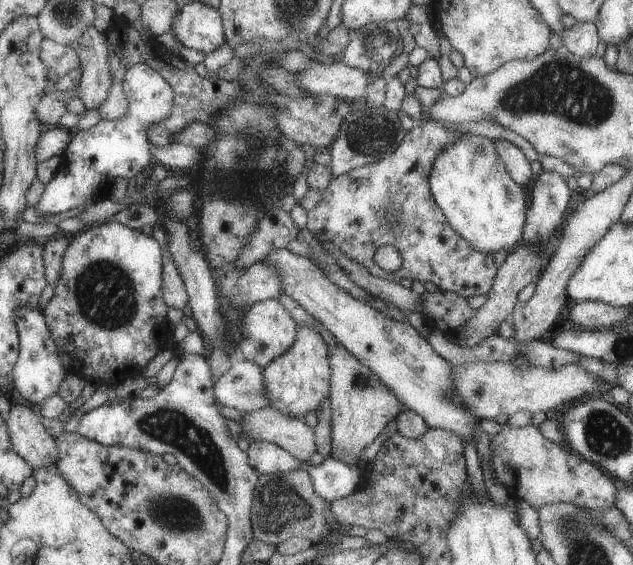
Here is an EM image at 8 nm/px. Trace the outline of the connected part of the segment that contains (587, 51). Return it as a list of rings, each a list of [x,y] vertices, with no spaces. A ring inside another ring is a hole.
[[[576,21],[570,28],[564,28],[560,40],[570,52],[584,58],[594,55],[600,38],[594,23]]]

